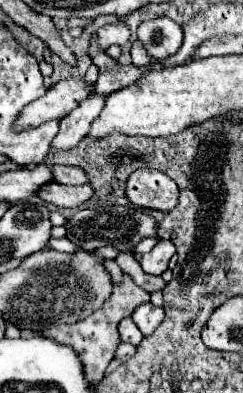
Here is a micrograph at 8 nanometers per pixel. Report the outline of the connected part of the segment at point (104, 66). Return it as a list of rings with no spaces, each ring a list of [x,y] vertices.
[[[91,46],[89,54],[91,54],[91,60],[99,66],[99,80],[93,86],[93,92],[97,96],[109,96],[111,92],[117,92],[119,88],[125,88],[131,82],[135,82],[143,72],[151,70],[151,68],[137,68],[133,64],[121,66],[109,54],[99,52],[97,46]]]

